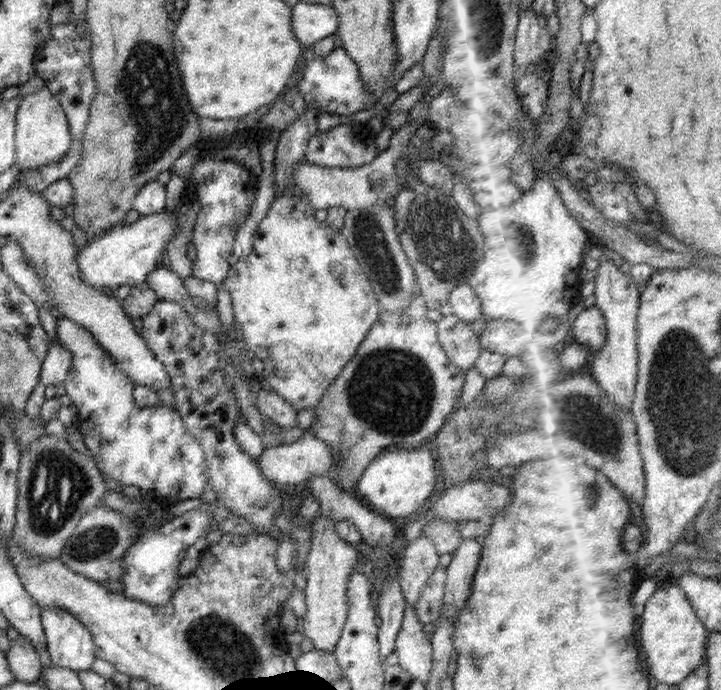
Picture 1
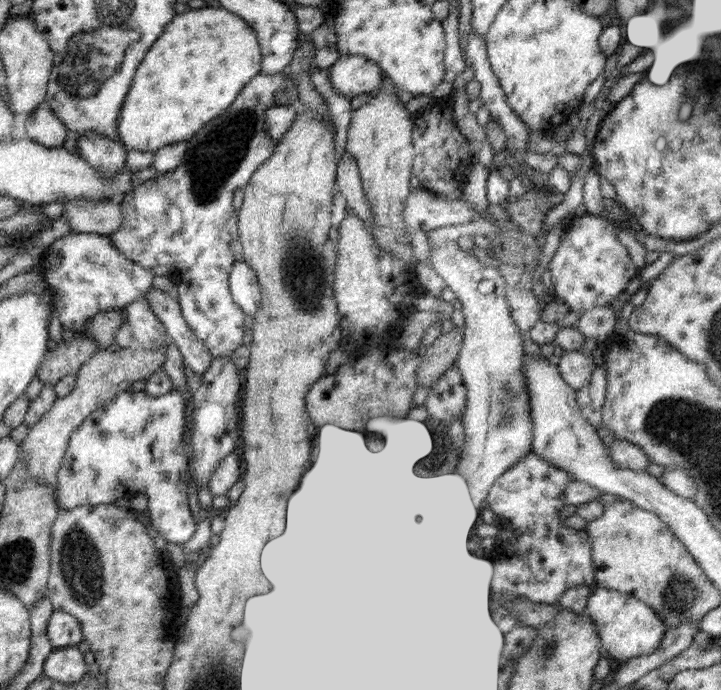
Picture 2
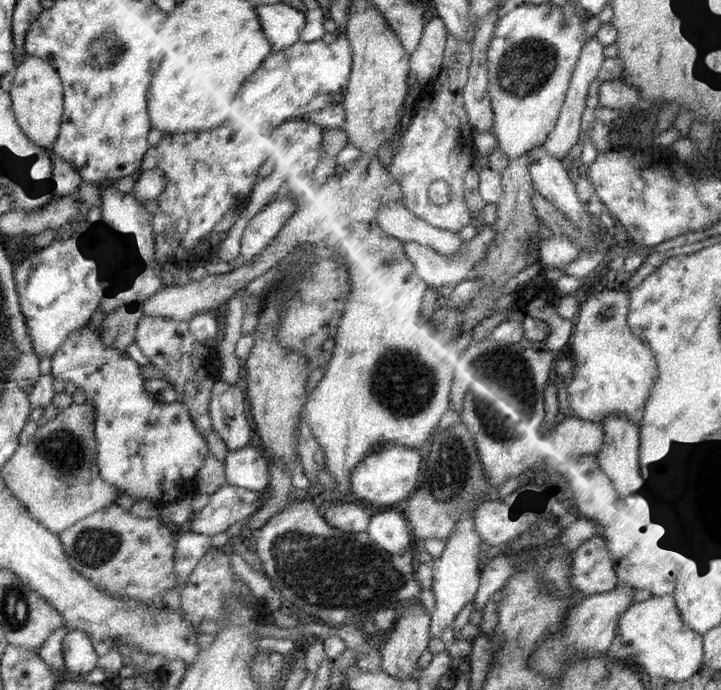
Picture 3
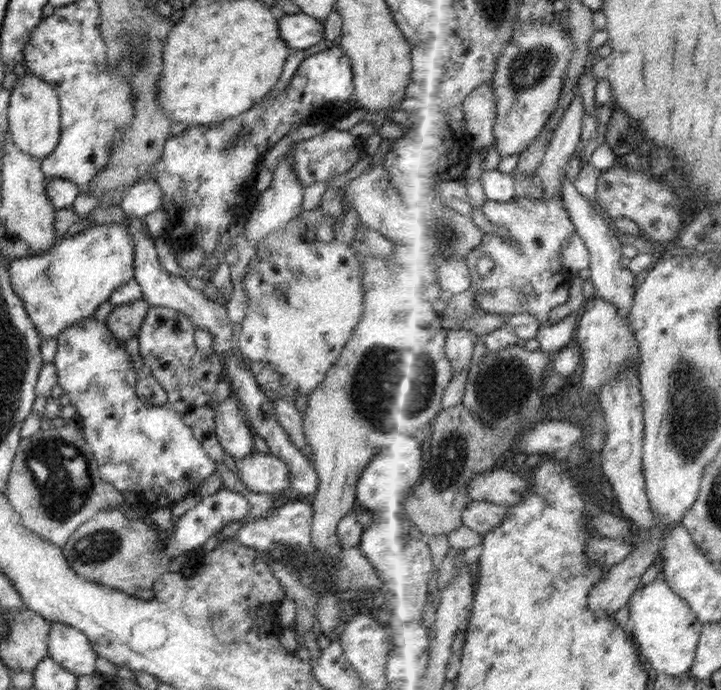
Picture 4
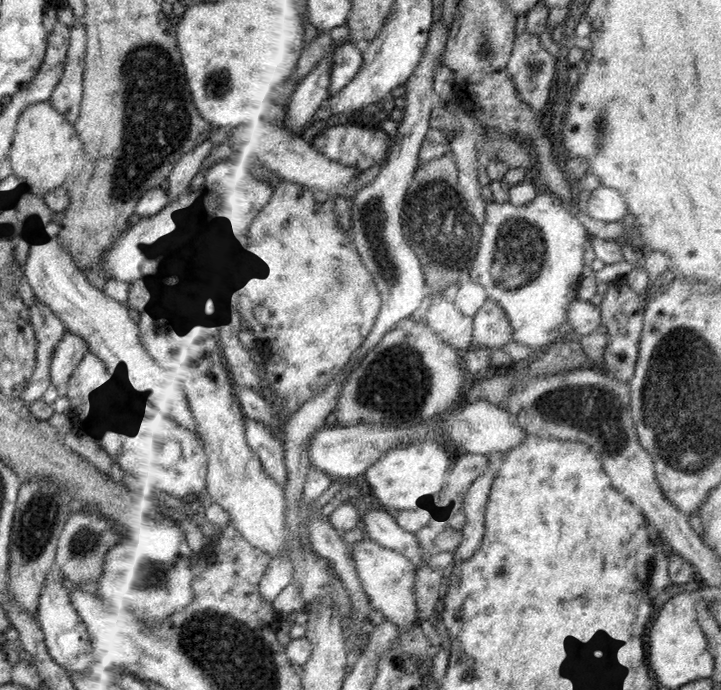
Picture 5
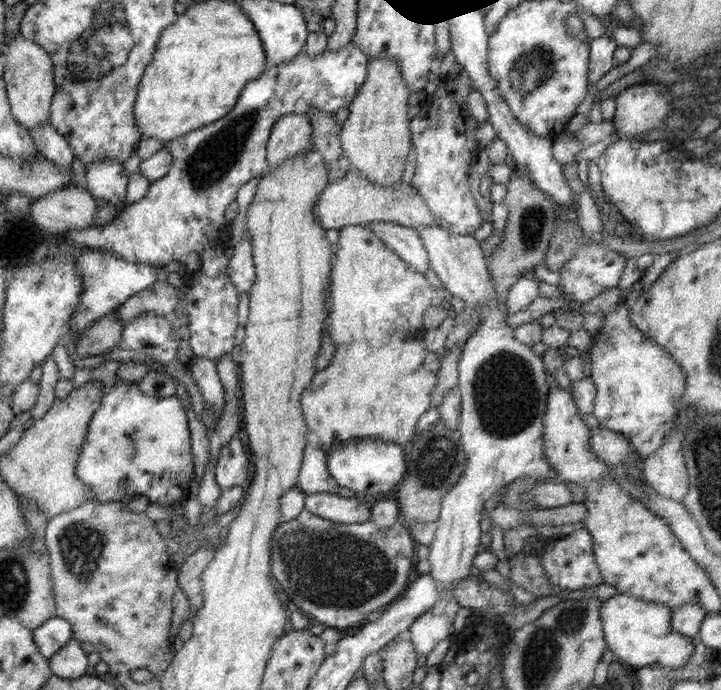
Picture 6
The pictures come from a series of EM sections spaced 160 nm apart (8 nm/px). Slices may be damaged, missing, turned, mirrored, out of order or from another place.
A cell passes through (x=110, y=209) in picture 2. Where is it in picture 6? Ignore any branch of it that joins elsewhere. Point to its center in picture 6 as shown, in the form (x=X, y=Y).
(x=73, y=208)

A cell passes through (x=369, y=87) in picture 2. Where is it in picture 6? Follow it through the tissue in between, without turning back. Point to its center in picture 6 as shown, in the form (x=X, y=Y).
(x=182, y=219)

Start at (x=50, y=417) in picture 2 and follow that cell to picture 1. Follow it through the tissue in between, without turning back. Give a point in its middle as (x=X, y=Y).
(x=58, y=485)

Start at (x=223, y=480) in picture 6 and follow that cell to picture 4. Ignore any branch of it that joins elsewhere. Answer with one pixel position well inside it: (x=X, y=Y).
(x=262, y=472)

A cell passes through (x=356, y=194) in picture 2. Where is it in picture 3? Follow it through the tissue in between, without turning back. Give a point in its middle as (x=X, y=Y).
(x=438, y=272)

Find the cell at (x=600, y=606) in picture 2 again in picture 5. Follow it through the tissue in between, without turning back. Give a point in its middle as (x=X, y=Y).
(x=678, y=652)

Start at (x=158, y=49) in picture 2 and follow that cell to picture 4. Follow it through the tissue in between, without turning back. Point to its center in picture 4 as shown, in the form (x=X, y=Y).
(x=226, y=54)

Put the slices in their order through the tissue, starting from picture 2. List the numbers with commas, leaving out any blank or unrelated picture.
2, 6, 3, 4, 1, 5

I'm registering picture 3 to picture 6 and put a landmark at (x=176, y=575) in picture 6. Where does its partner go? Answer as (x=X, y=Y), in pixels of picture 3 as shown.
(x=181, y=579)

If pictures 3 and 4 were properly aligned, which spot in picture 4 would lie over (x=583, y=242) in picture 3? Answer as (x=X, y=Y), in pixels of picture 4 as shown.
(x=588, y=239)

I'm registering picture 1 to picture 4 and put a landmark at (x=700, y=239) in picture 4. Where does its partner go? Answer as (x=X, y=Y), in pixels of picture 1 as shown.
(x=699, y=242)

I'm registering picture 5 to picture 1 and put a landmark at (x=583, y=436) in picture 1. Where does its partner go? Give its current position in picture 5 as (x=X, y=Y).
(x=586, y=434)

